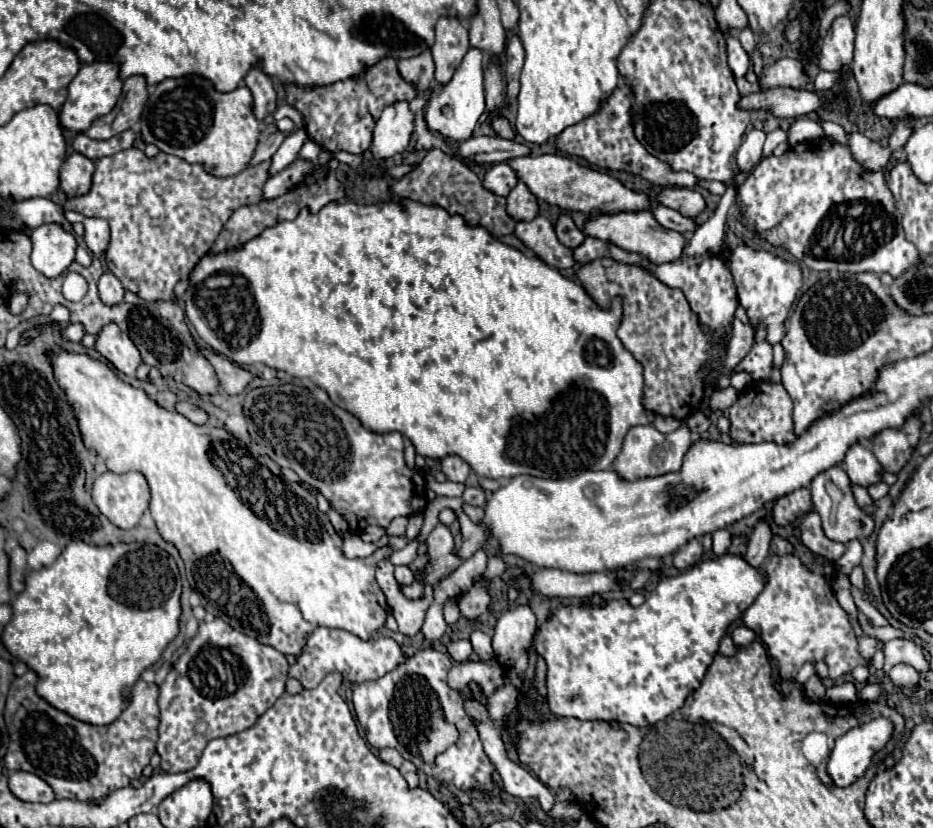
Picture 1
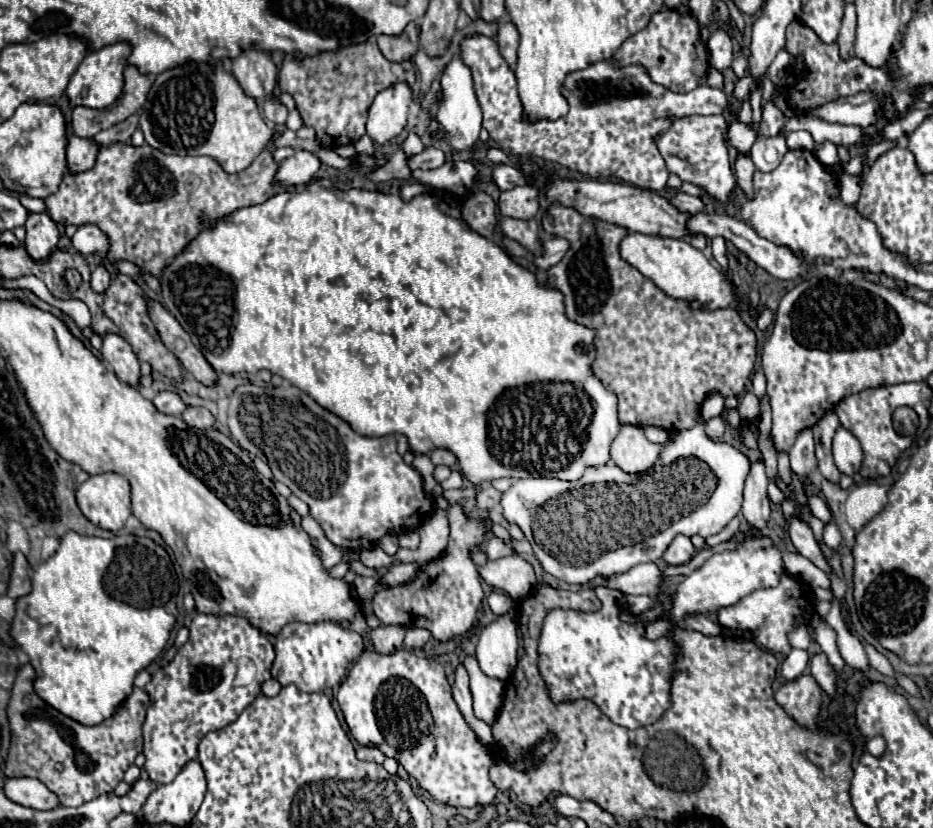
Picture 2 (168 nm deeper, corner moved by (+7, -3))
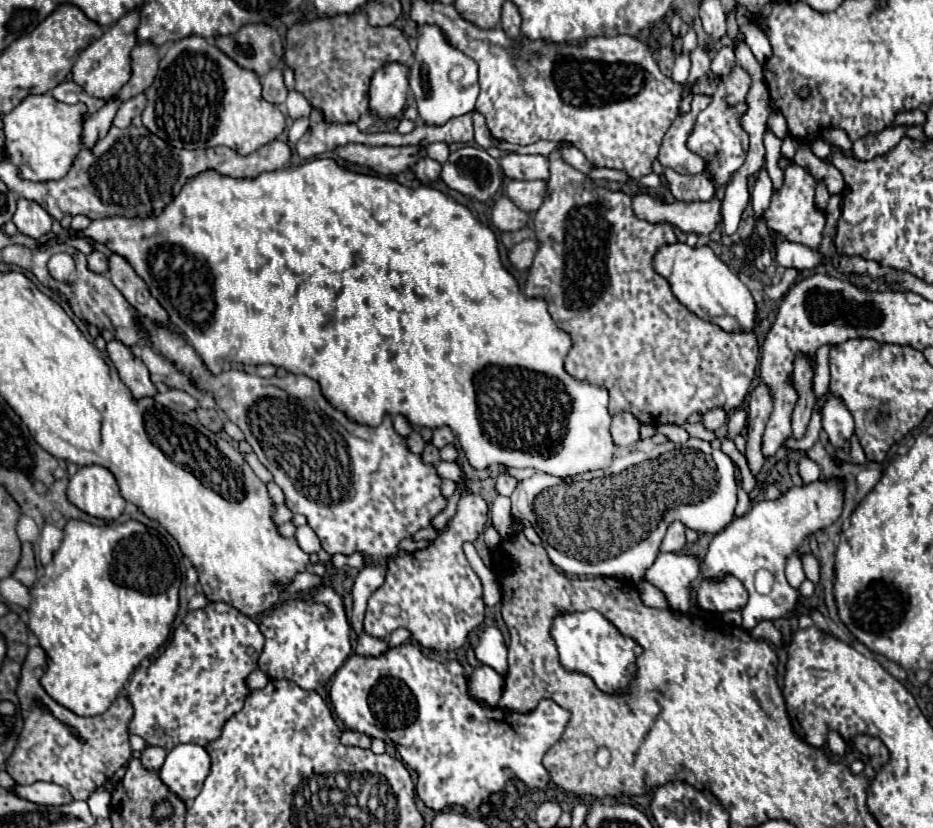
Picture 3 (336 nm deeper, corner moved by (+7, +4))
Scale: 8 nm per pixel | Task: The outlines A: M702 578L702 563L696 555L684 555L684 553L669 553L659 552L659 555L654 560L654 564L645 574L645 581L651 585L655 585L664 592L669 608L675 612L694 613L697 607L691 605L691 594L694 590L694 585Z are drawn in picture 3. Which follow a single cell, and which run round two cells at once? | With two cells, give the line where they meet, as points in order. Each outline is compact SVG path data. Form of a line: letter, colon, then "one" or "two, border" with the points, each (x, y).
A: one

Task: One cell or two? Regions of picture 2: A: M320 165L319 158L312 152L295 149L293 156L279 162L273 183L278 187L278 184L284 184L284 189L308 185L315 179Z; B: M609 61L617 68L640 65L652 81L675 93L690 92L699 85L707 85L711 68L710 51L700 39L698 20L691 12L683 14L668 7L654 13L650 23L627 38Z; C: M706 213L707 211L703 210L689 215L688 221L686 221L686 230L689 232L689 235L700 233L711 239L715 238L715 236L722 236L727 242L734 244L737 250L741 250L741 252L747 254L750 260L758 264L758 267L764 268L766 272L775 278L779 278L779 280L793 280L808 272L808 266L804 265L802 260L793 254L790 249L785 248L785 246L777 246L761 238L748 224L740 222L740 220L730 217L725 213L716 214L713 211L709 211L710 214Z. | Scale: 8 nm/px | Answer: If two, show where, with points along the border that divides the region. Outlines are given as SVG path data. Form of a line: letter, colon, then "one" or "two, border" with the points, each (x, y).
A: one
B: one
C: one

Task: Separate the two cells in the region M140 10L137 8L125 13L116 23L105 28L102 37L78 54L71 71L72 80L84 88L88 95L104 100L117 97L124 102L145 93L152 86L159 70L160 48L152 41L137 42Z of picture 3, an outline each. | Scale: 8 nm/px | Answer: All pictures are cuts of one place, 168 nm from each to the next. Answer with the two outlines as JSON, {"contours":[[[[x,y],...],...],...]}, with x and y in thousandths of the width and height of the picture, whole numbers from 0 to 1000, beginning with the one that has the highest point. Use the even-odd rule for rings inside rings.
{"contours":[[[[147,10],[134,16],[124,28],[113,34],[109,45],[103,47],[101,52],[94,54],[84,65],[84,72],[79,76],[76,86],[77,97],[90,106],[94,115],[104,120],[118,121],[139,95],[141,91],[140,63],[148,53],[147,39],[149,36],[148,25],[151,24],[150,12],[151,10]]],[[[163,50],[149,51],[145,54],[140,63],[141,91],[123,117],[129,123],[133,123],[150,112],[155,112],[167,94],[170,74],[171,58],[165,54]]]]}

